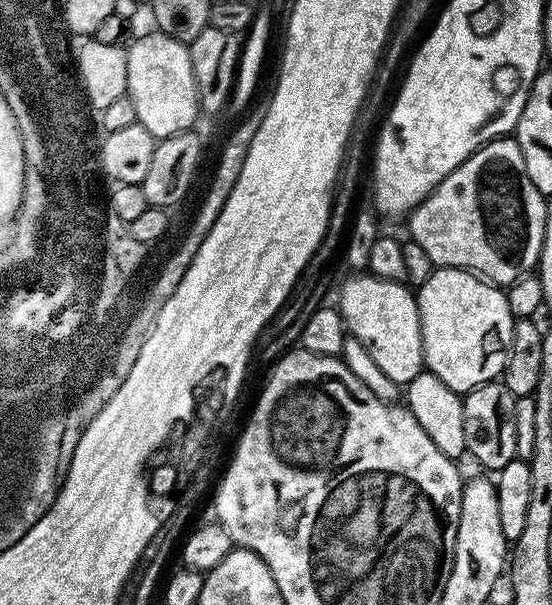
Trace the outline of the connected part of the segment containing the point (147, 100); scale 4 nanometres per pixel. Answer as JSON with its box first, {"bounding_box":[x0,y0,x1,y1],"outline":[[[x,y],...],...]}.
{"bounding_box":[126,30,200,138],"outline":[[[151,30],[147,36],[141,36],[126,48],[126,91],[132,98],[132,106],[136,106],[138,123],[144,125],[156,138],[175,136],[178,132],[193,129],[194,119],[200,116],[200,105],[189,47],[183,41],[157,30]]]}

